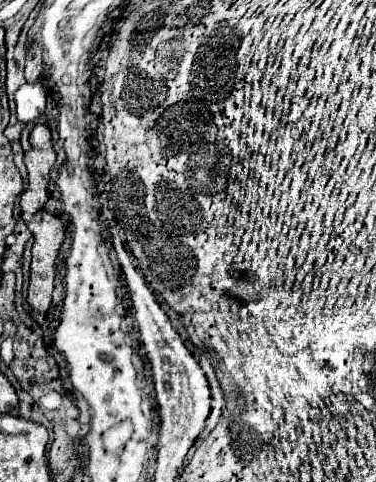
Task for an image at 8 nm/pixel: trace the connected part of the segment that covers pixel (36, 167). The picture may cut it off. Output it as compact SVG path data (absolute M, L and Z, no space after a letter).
M36 123L30 133L30 151L26 151L28 187L20 195L22 213L34 215L48 201L50 169L56 161L56 153L50 139L50 129L44 123Z

